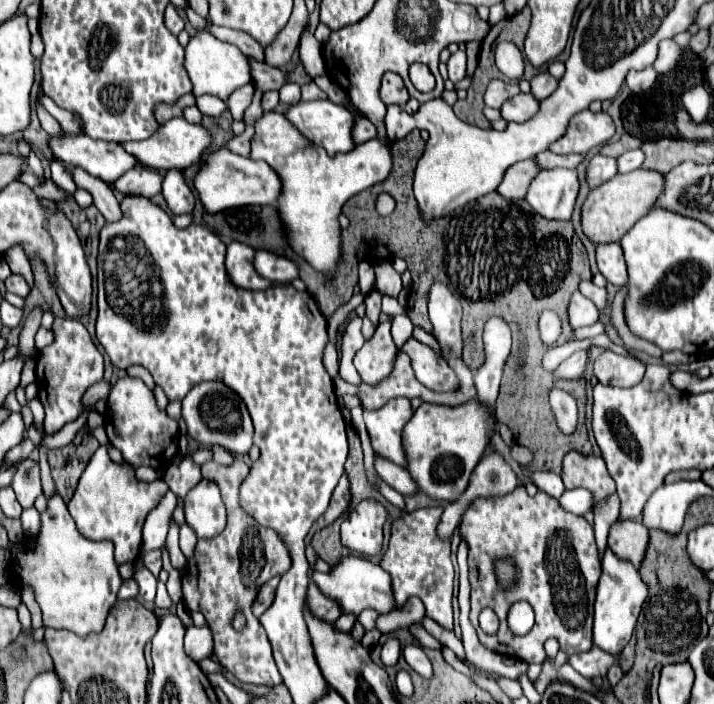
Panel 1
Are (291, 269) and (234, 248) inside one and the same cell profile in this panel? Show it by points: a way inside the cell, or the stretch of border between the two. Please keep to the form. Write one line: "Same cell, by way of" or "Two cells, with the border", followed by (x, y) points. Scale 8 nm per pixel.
Two cells, with the border (256, 251), (253, 260), (253, 266), (255, 267), (257, 274), (261, 276), (261, 278), (266, 278), (267, 280), (270, 280), (272, 283)

